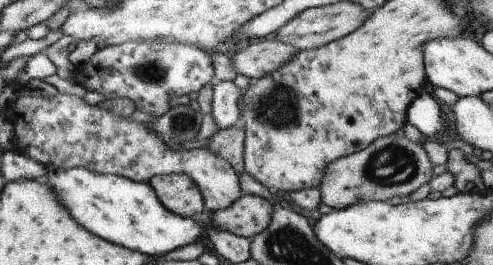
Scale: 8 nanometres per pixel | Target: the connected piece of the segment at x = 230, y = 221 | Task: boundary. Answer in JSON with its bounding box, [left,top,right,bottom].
[213,194,275,239]

